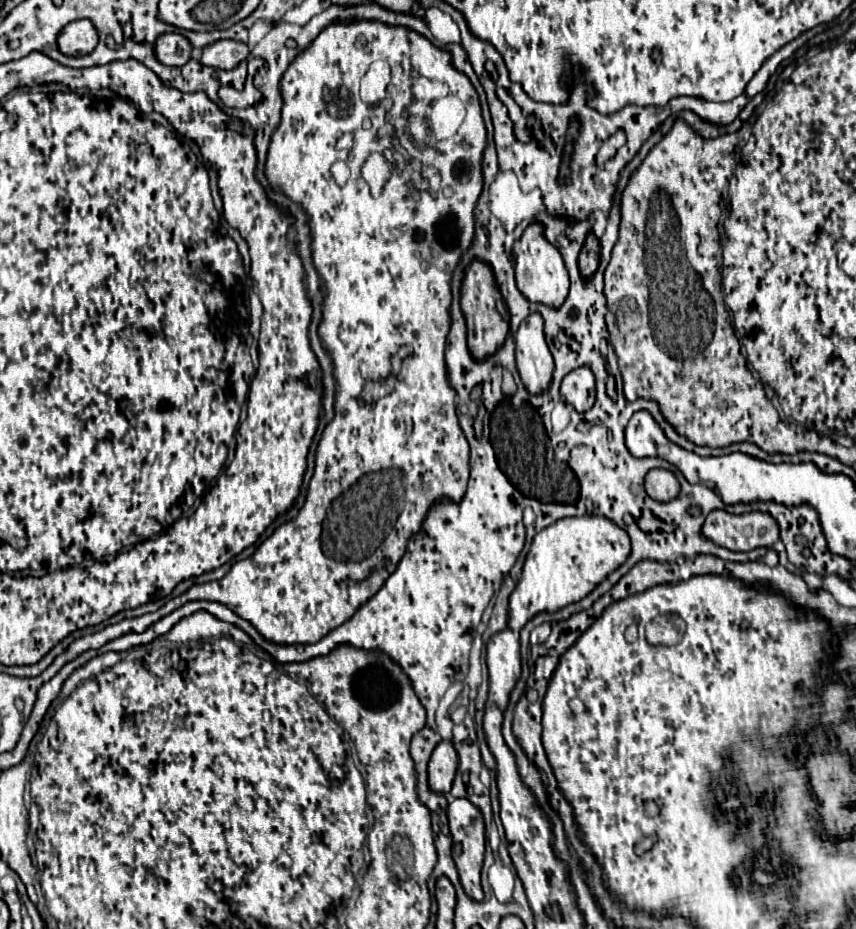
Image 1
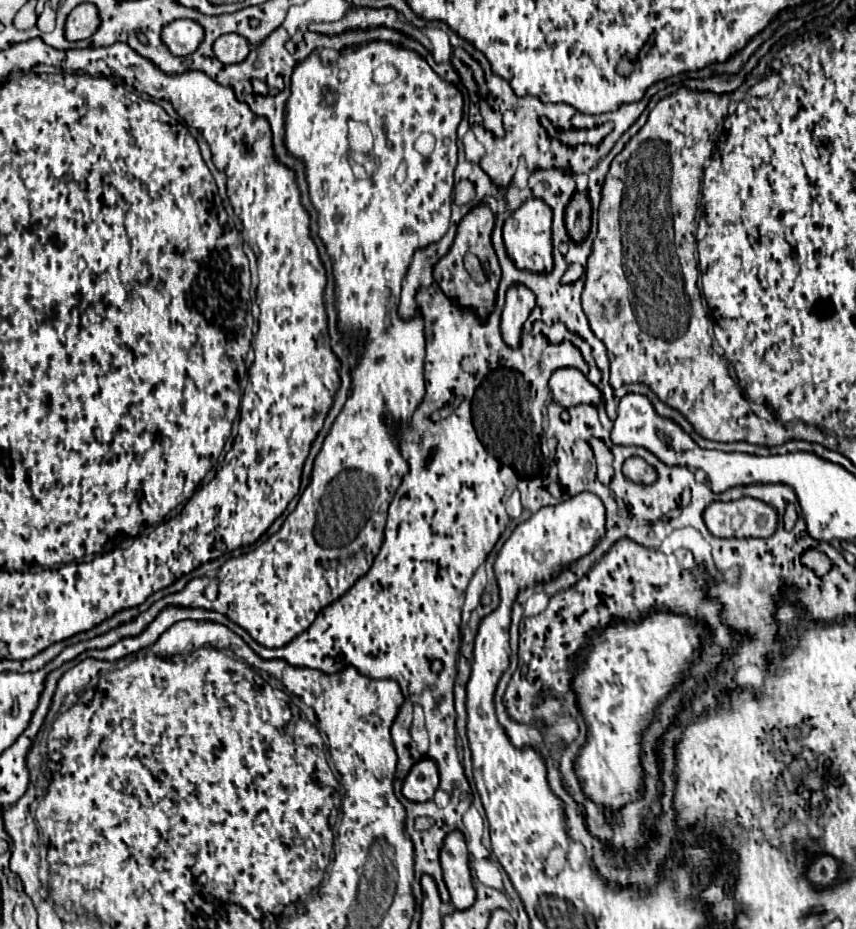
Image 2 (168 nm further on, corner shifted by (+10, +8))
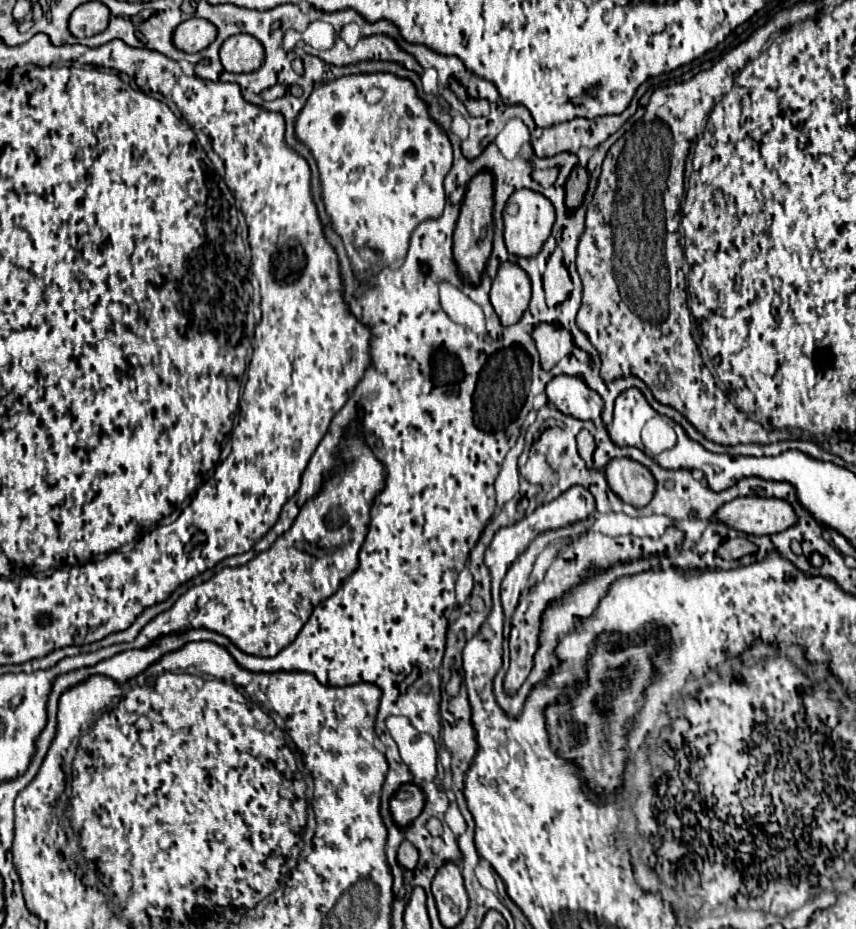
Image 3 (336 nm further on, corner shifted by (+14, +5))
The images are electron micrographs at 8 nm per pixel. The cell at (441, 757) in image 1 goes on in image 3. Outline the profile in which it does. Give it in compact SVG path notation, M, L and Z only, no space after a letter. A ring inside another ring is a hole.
M412 784L412 792L410 792L410 798L406 800L398 800L398 798L392 798L390 800L390 812L392 812L392 820L398 828L408 828L422 812L424 808L424 796L420 792L418 786Z

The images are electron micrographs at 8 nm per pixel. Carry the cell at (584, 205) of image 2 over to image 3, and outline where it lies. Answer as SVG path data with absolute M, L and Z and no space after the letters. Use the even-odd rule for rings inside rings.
M574 166L566 180L566 206L570 210L578 208L584 200L584 192L588 188L588 172L582 166Z

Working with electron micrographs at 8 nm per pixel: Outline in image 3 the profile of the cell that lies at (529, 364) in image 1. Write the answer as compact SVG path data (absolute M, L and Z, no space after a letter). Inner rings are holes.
M502 262L490 288L490 302L504 326L516 324L530 302L530 278L514 262Z

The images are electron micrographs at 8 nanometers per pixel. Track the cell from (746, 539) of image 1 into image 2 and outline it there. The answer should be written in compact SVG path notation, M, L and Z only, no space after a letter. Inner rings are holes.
M752 497L728 503L714 501L704 509L704 523L714 537L770 537L776 531L776 511Z

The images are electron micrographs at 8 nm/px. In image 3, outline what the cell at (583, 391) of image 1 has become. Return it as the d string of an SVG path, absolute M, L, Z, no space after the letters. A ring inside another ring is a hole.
M554 376L548 384L546 384L546 396L548 400L566 416L578 418L578 420L596 420L604 408L604 402L600 398L598 392L594 392L592 388L586 386L586 382L578 376Z

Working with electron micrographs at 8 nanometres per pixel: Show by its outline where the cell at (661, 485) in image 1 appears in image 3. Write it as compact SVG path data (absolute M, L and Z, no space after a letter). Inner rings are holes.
M616 458L608 462L604 474L612 492L626 504L642 508L654 496L656 488L654 476L646 466L632 458Z

